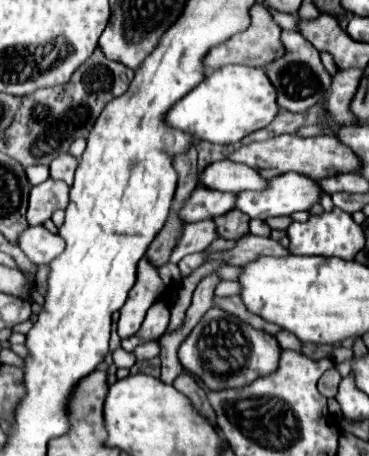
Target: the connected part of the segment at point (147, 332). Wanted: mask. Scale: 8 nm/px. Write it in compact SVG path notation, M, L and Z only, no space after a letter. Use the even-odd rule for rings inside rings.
M158 300L148 310L148 314L146 314L146 318L142 322L142 328L136 332L136 336L122 340L122 348L126 352L132 352L134 346L160 338L166 332L168 322L170 322L170 304L166 300Z

